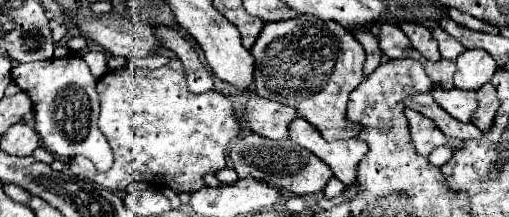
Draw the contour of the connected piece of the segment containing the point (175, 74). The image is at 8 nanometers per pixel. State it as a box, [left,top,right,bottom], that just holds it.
[70,61,240,193]

